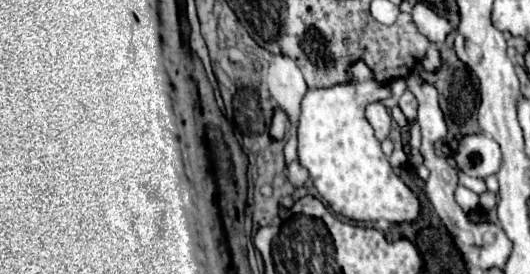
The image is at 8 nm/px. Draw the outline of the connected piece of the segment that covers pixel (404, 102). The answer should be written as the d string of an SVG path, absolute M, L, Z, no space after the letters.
M406 89L404 91L404 95L400 97L400 109L402 109L402 113L406 115L406 119L412 123L412 119L416 117L416 97Z

